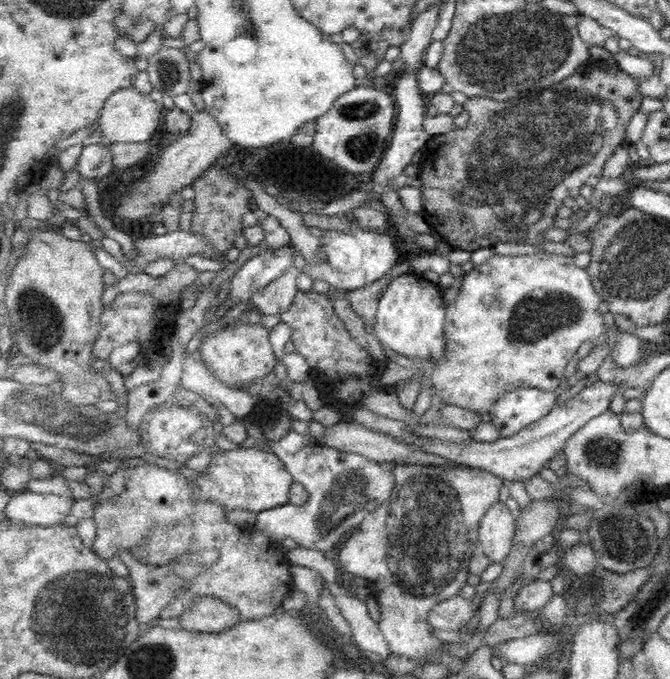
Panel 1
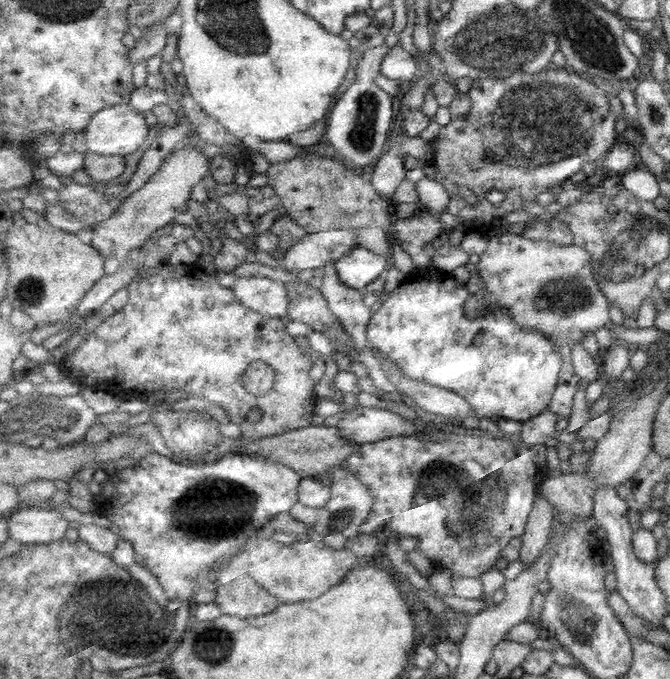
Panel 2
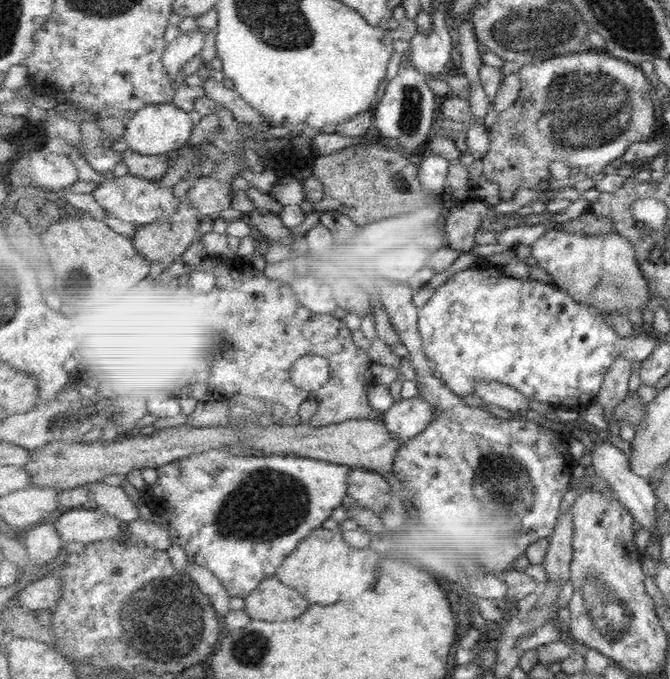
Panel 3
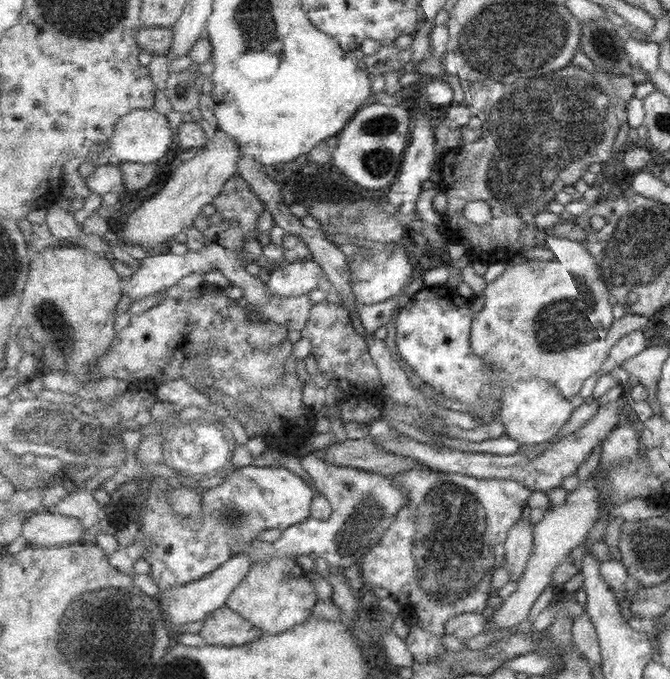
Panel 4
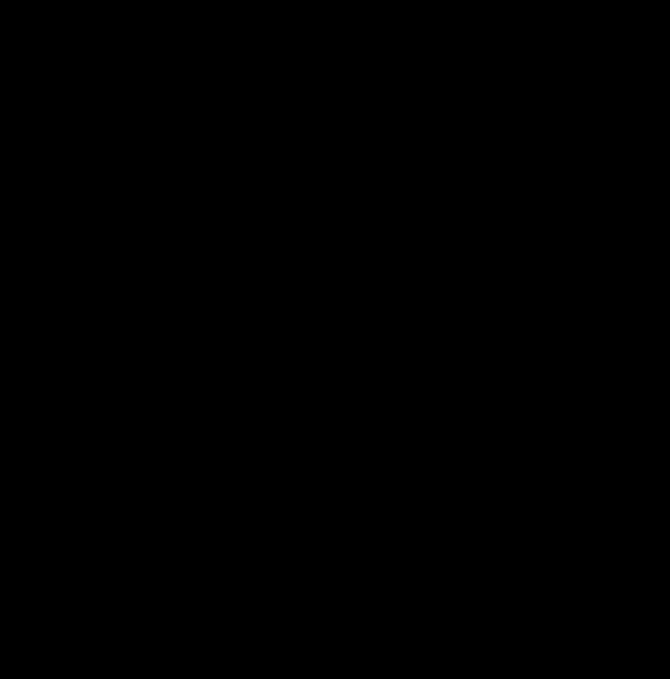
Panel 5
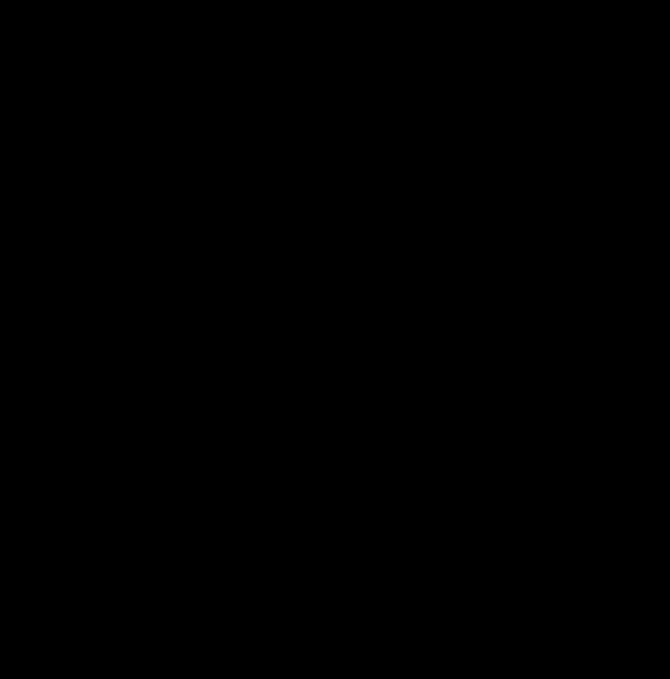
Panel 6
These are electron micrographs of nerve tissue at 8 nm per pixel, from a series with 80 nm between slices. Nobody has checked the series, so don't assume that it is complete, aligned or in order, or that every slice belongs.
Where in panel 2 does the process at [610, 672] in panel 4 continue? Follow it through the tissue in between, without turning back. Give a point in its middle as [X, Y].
[636, 581]

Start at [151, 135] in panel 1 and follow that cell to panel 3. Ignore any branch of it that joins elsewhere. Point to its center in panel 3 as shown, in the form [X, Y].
[157, 130]

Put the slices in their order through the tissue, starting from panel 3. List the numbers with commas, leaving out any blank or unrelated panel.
3, 2, 4, 1

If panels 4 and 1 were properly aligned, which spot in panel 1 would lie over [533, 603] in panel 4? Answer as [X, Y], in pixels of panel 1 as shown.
[508, 591]

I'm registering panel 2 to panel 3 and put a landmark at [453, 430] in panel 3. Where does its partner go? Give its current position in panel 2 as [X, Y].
[401, 441]

